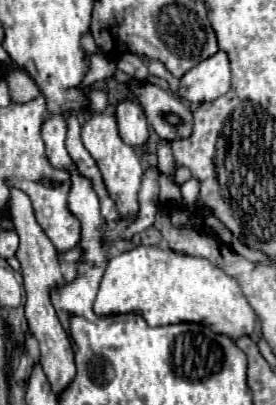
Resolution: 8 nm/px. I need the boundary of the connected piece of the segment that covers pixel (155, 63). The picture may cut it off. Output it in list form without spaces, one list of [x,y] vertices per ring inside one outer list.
[[[146,59],[146,65],[149,70],[149,74],[165,79],[173,92],[179,89],[180,82],[179,79],[175,78],[159,60]]]

